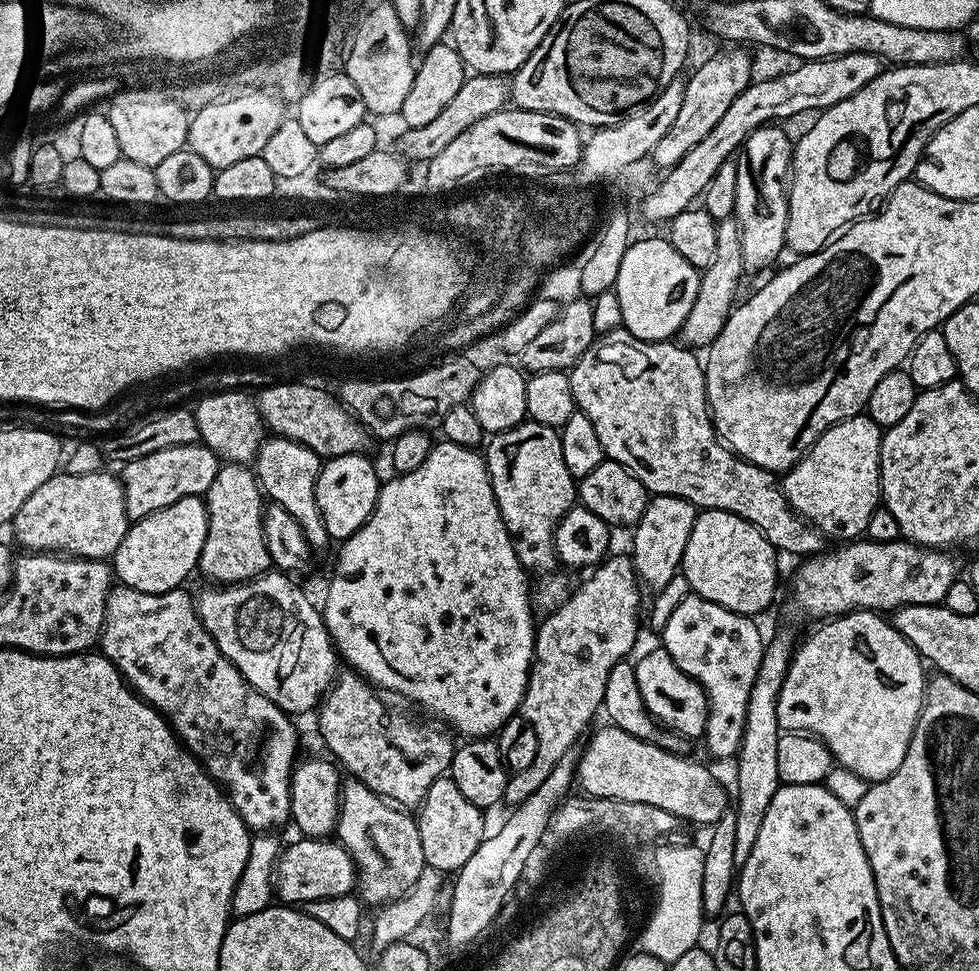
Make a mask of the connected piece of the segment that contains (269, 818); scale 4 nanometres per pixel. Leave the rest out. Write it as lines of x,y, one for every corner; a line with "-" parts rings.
113,587
108,594
108,601
106,602
104,628
100,631
100,639
98,641
99,651
106,659
115,664
116,669
124,676
124,681
128,683
128,687
141,700
145,700
151,708
156,708
164,715
164,719
172,725
173,732
182,741
184,747
204,765
204,769
212,775
213,780
226,793
229,802
234,806
234,810
238,810
242,822
253,833
259,834
261,832
280,830
276,828
282,827
284,823
287,825
290,820
292,770
298,763
298,755
296,756
296,728
288,721
291,720
289,713
281,710
274,702
270,702
270,698
266,698
258,690
254,690
254,686
250,686
250,682
246,682
244,675
236,669
234,662
230,662
226,658
226,654
222,654
222,650
218,650
214,638
208,633
206,626
200,621
199,614
196,613
193,593
190,594
184,591
183,587
179,587
162,594
146,594
133,588

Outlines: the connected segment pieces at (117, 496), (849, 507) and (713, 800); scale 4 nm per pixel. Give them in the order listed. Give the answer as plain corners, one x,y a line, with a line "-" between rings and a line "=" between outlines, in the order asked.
101,470
94,474
70,474
64,472
51,476
22,506
16,511
16,516
10,521
10,529
21,544
21,549
29,552
54,552
81,560
103,560
115,556
122,538
127,534
130,521
126,514
126,498
124,487
120,485
119,475
=
867,414
851,416
849,420
830,426
814,442
812,449
782,476
784,496
800,516
824,531
825,537
837,536
837,541
848,542
867,533
870,514
881,507
880,494
880,438
882,429
=
604,726
601,732
591,733
592,741
583,745
580,765
576,767
579,787
584,787
589,797
598,800
625,800
647,802
661,810
670,810
681,822
692,824
717,824
722,814
730,811
730,792
720,785
720,780
704,764
658,747
648,740
639,740
626,730

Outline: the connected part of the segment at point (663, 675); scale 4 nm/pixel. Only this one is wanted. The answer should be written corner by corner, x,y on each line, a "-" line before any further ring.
656,646
653,652
646,653
641,660
637,659
635,665
638,690
642,690
642,702
646,702
646,710
653,720
681,738
703,737
708,721
708,693
702,685
678,670
674,658
670,658
670,654
662,646

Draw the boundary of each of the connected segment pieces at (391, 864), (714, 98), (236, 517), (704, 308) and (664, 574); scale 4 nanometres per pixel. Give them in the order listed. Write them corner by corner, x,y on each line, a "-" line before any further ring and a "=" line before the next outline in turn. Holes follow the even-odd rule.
348,778
343,781
334,836
356,864
358,896
365,905
392,904
405,896
414,882
418,882
418,874
422,874
426,865
416,822
415,815
374,794
374,790
361,780
=
732,48
730,52
709,55
697,65
693,74
685,81
681,109
666,134
658,140
650,153
651,160
667,170
676,165
694,145
702,140
718,124
726,110
730,108
737,94
748,88
751,83
751,59
742,48
-
746,52
746,53
745,53
=
221,463
214,482
210,482
210,490
206,494
208,506
208,529
206,530
206,542
202,546
199,575
204,575
205,581
216,586
230,584
243,584
246,580
255,580
257,576
263,576
273,567
270,558
270,550
266,550
266,538
264,537
264,509
266,497
256,478
256,473
247,464
=
735,218
721,220
717,223
716,233
718,250
714,250
714,262
710,262
710,266
703,269
698,298
694,298
694,306
690,306
690,314
686,314
686,322
682,322
678,333
679,339
693,350
707,349
708,345
714,342
714,338
718,338
722,326
726,326
728,316
732,313
740,279
746,275
742,258
742,234
738,222
=
653,495
648,501
642,518
634,526
630,559
637,577
645,589
658,590
670,582
682,568
686,542
698,515
695,504
677,496

